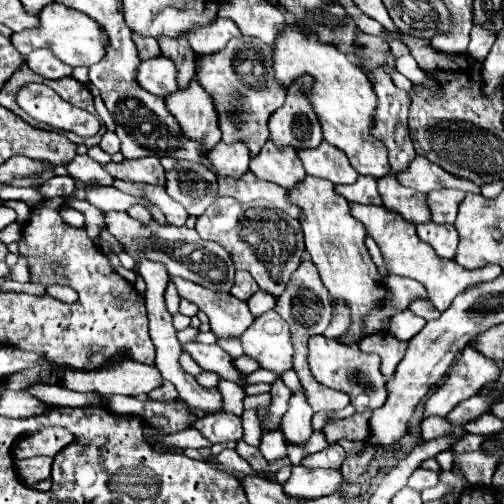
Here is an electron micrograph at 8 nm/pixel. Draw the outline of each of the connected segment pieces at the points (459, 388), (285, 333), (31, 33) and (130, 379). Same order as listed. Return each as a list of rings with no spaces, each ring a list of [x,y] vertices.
[[[465,347],[461,357],[449,369],[445,383],[427,399],[423,419],[431,415],[447,417],[457,403],[473,397],[487,383],[493,383],[497,379],[499,369],[495,361],[483,357],[481,353],[475,353],[475,349],[471,347]]]
[[[273,309],[255,317],[253,325],[243,333],[241,345],[245,355],[259,361],[263,369],[281,375],[291,369],[293,345],[287,323]]]
[[[51,3],[39,13],[39,17],[41,17],[39,29],[19,31],[19,33],[13,33],[13,37],[11,37],[15,49],[21,55],[29,55],[31,49],[47,47],[53,51],[53,55],[57,55],[57,58],[63,63],[73,68],[91,67],[93,63],[97,63],[105,55],[105,47],[109,43],[109,37],[101,29],[101,25],[97,21],[93,21],[91,17],[87,17],[85,13],[79,13],[75,9],[67,9],[65,5],[59,5],[59,3]]]
[[[123,361],[119,365],[111,363],[95,371],[75,371],[75,369],[63,369],[59,377],[59,385],[71,389],[71,391],[97,391],[103,397],[111,393],[131,395],[137,397],[141,393],[149,393],[157,385],[161,385],[163,379],[159,377],[159,371],[155,367],[147,367],[143,363],[135,361]]]

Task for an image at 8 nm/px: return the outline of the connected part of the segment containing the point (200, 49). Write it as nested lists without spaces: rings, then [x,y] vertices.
[[[217,19],[211,25],[195,27],[187,35],[187,41],[195,53],[207,55],[207,53],[217,53],[219,49],[223,49],[227,45],[227,41],[233,37],[241,37],[239,27],[233,21]]]

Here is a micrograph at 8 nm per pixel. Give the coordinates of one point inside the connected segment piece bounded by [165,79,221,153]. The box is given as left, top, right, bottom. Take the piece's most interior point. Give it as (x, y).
(191, 107)

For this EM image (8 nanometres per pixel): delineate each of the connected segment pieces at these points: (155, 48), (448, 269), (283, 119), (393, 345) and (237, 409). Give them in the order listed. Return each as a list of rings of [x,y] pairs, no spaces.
[[[135,33],[135,35],[133,35],[133,41],[135,41],[135,45],[137,45],[137,51],[139,51],[139,59],[141,59],[141,61],[147,61],[147,59],[153,59],[153,57],[159,57],[159,55],[161,55],[159,43],[157,43],[155,39],[151,39],[151,37],[143,39],[143,37],[139,37],[139,35]]]
[[[387,211],[387,215],[377,217],[377,221],[371,221],[369,217],[365,217],[365,213],[357,215],[355,219],[359,219],[361,223],[367,223],[365,229],[375,239],[375,243],[379,245],[383,261],[385,261],[385,267],[387,267],[387,273],[389,275],[403,275],[403,277],[409,277],[409,279],[415,279],[415,281],[423,283],[425,289],[429,291],[431,303],[439,311],[445,311],[453,303],[453,299],[459,293],[463,293],[469,285],[491,281],[491,279],[495,279],[501,273],[499,265],[485,265],[481,269],[467,271],[461,265],[457,265],[455,259],[439,257],[431,245],[419,241],[419,237],[415,233],[415,225],[403,221],[403,217],[399,217],[397,213]]]
[[[301,77],[291,85],[285,105],[277,109],[269,119],[269,133],[275,147],[293,147],[293,149],[313,149],[321,137],[321,125],[311,109],[311,103],[301,93],[303,87],[311,85],[311,77]]]
[[[383,331],[383,333],[373,333],[373,335],[365,337],[359,343],[359,349],[367,351],[367,353],[377,353],[381,357],[381,373],[385,377],[393,377],[399,361],[403,359],[403,355],[407,351],[407,343],[395,341],[395,337],[391,337],[387,331]]]
[[[219,381],[219,391],[223,393],[223,401],[227,401],[225,412],[243,415],[243,411],[245,411],[245,407],[243,407],[243,399],[245,399],[243,387],[233,385],[231,381]]]

